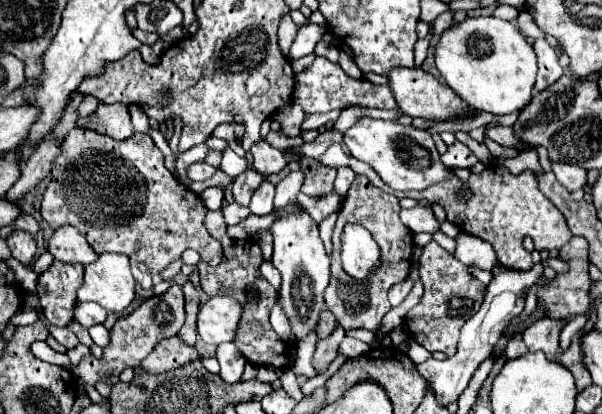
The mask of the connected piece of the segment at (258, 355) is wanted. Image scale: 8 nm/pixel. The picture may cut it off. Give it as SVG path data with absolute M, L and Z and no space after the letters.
M219 210L209 212L207 214L207 230L213 238L217 238L223 244L223 252L225 252L225 262L221 262L219 266L209 266L205 262L199 262L199 276L201 276L201 288L205 294L213 294L213 296L227 296L227 298L235 298L237 302L241 302L245 314L241 316L241 326L237 328L235 340L233 344L241 350L241 354L253 362L253 364L273 364L273 354L277 354L277 368L287 368L289 366L289 350L287 344L279 340L275 340L271 322L269 322L269 314L271 308L277 302L277 292L275 288L259 274L259 264L263 262L263 254L259 244L253 238L247 240L233 240L225 234L225 222Z

